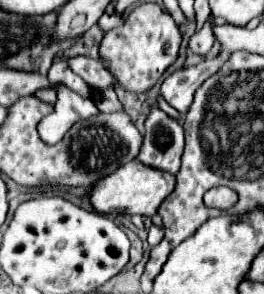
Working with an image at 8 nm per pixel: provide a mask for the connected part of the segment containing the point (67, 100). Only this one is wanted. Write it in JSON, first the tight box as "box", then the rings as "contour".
{"box":[42,85,100,145],"contour":[[[66,85],[58,87],[58,101],[54,105],[54,113],[48,115],[48,119],[42,119],[42,141],[48,145],[56,145],[74,123],[90,119],[92,115],[100,115],[100,109],[92,99],[80,97]]]}

